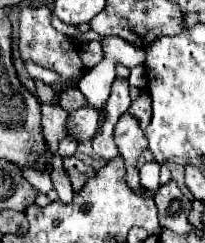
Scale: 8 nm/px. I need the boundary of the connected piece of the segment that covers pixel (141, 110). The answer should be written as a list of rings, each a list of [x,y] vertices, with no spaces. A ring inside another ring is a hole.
[[[141,94],[141,96],[131,104],[129,114],[133,114],[133,116],[139,120],[141,128],[145,130],[145,128],[149,126],[149,122],[151,122],[151,102],[149,102],[149,94]]]

